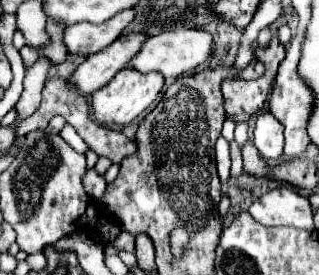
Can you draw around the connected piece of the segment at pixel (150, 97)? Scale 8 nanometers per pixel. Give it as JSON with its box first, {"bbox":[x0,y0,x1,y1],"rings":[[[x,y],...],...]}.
{"bbox":[91,67,163,127],"rings":[[[131,67],[121,69],[103,89],[99,89],[95,95],[91,95],[91,111],[95,119],[109,127],[109,125],[129,125],[137,115],[141,115],[159,95],[163,87],[163,75],[159,73],[149,73],[141,75]]]}

